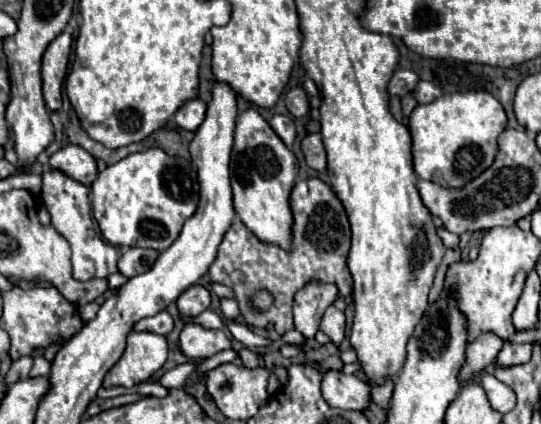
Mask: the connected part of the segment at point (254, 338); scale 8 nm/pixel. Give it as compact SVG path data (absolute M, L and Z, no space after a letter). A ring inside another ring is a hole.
M229 321L229 323L227 323L227 327L229 327L229 331L231 331L233 339L241 341L245 347L251 347L251 343L257 343L259 347L267 347L267 345L271 345L271 343L273 343L269 337L255 335L255 333L253 333L253 331L251 331L247 325L243 325L243 323Z

